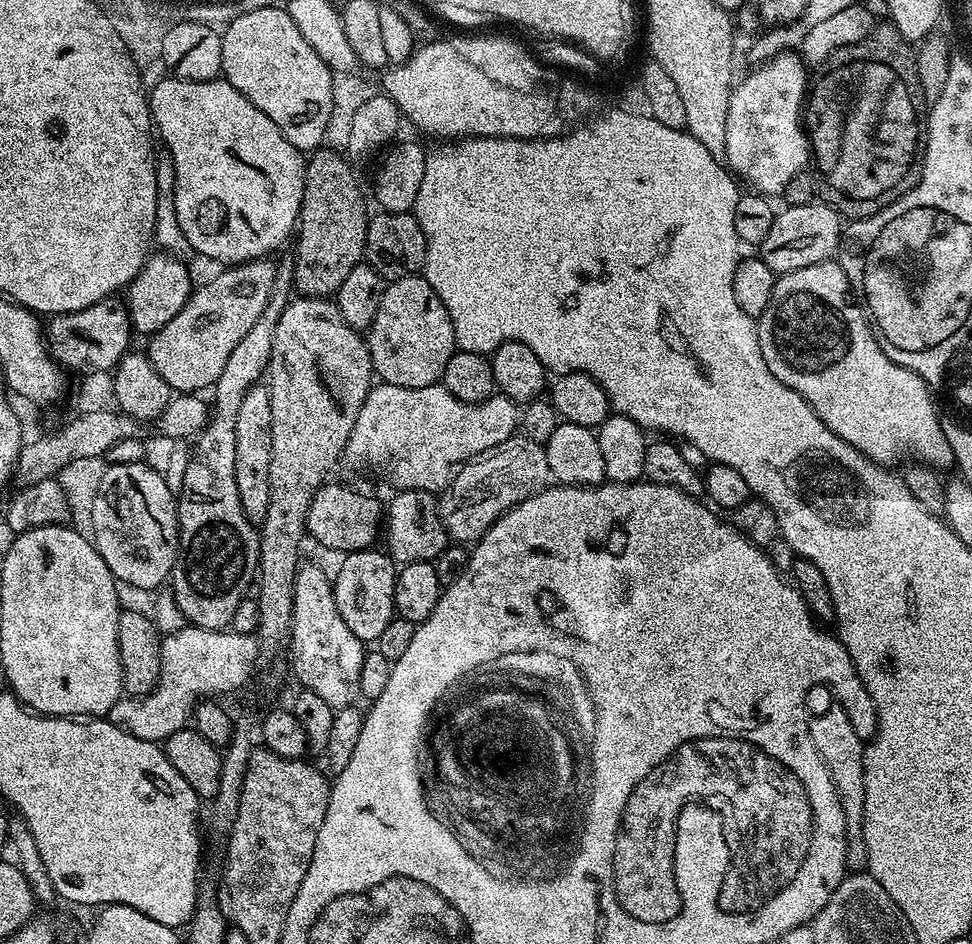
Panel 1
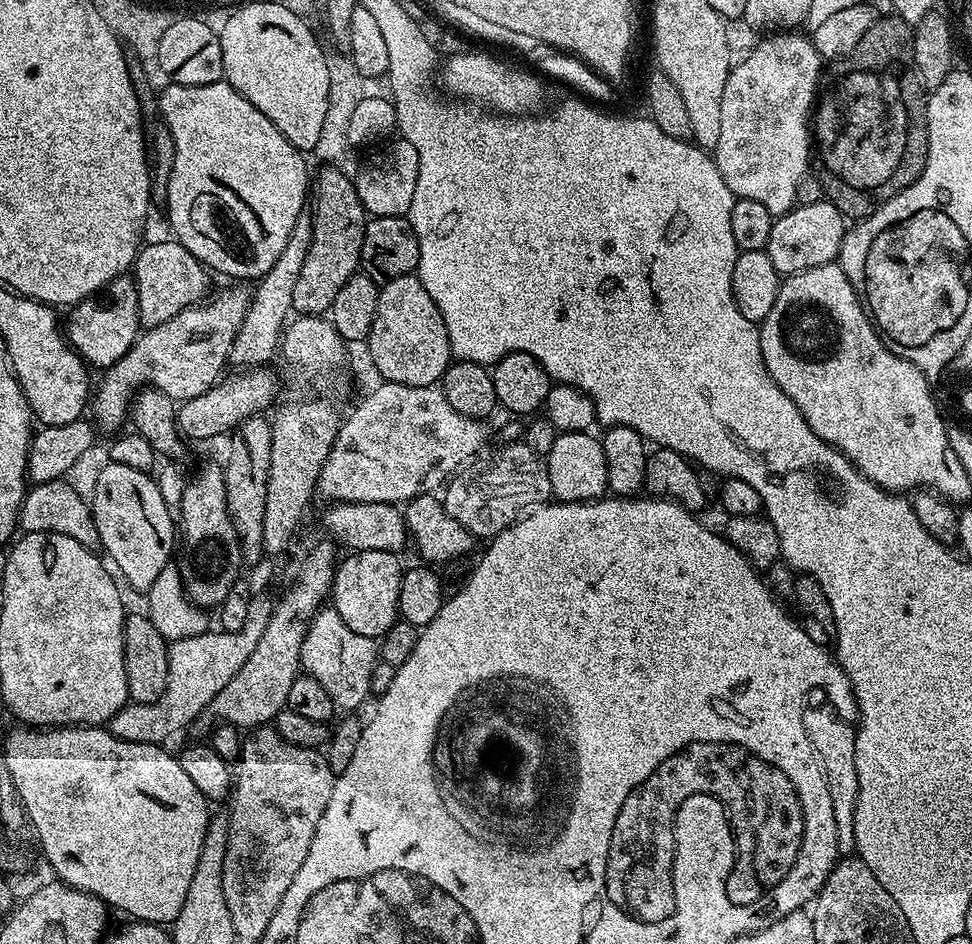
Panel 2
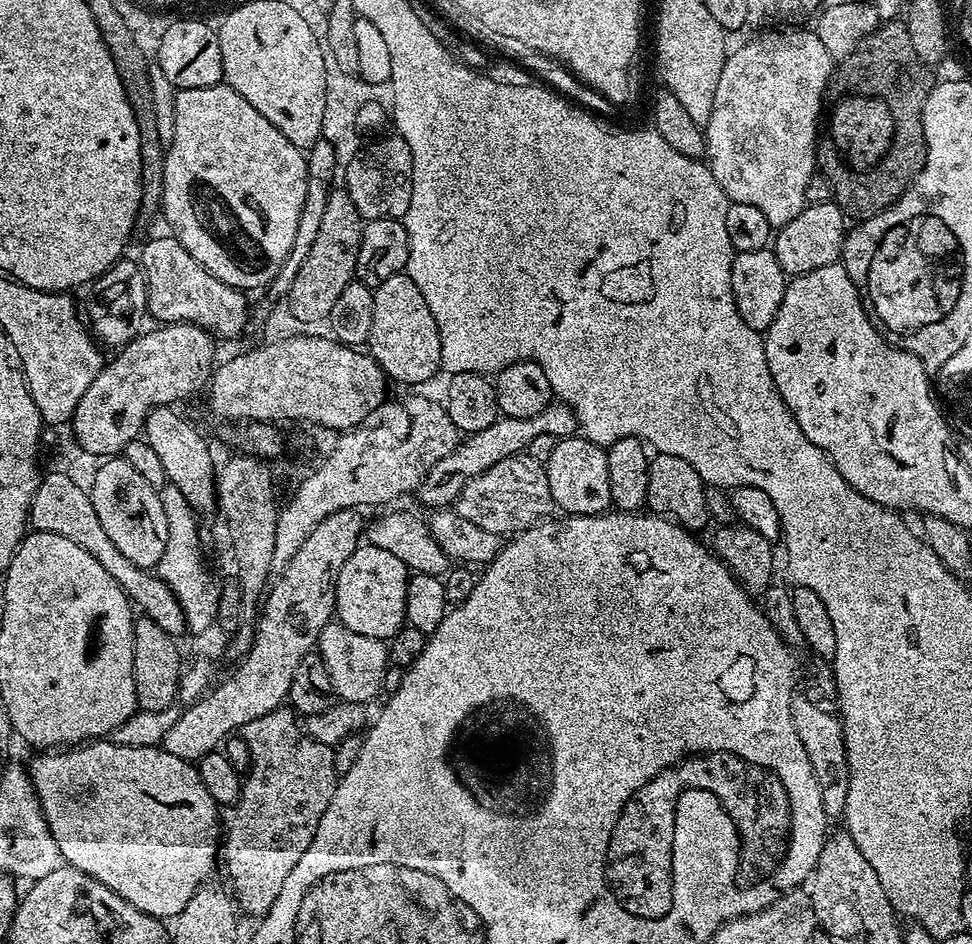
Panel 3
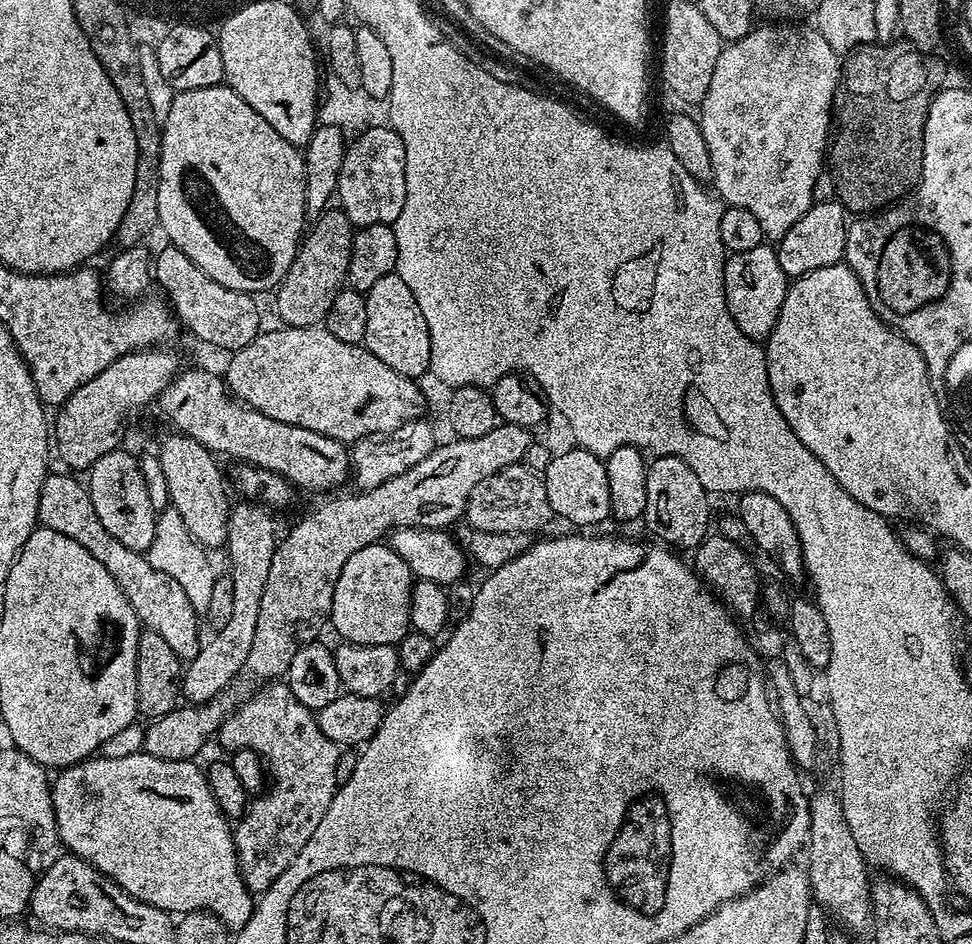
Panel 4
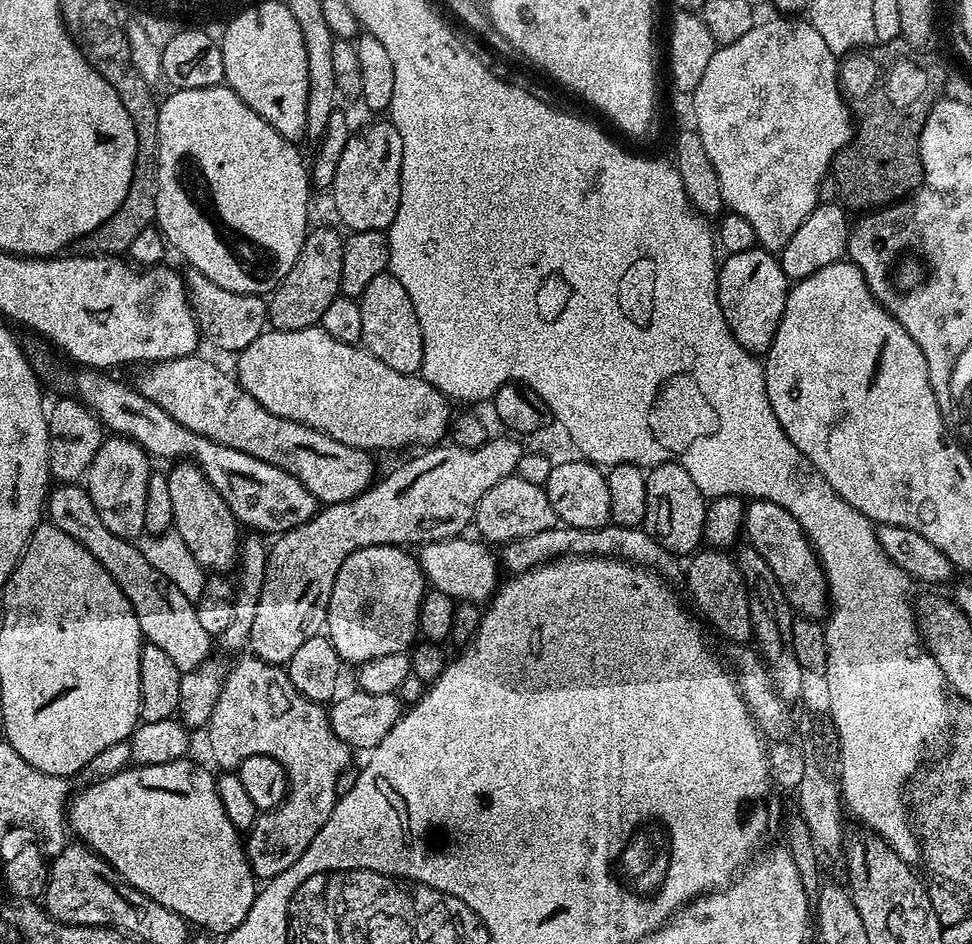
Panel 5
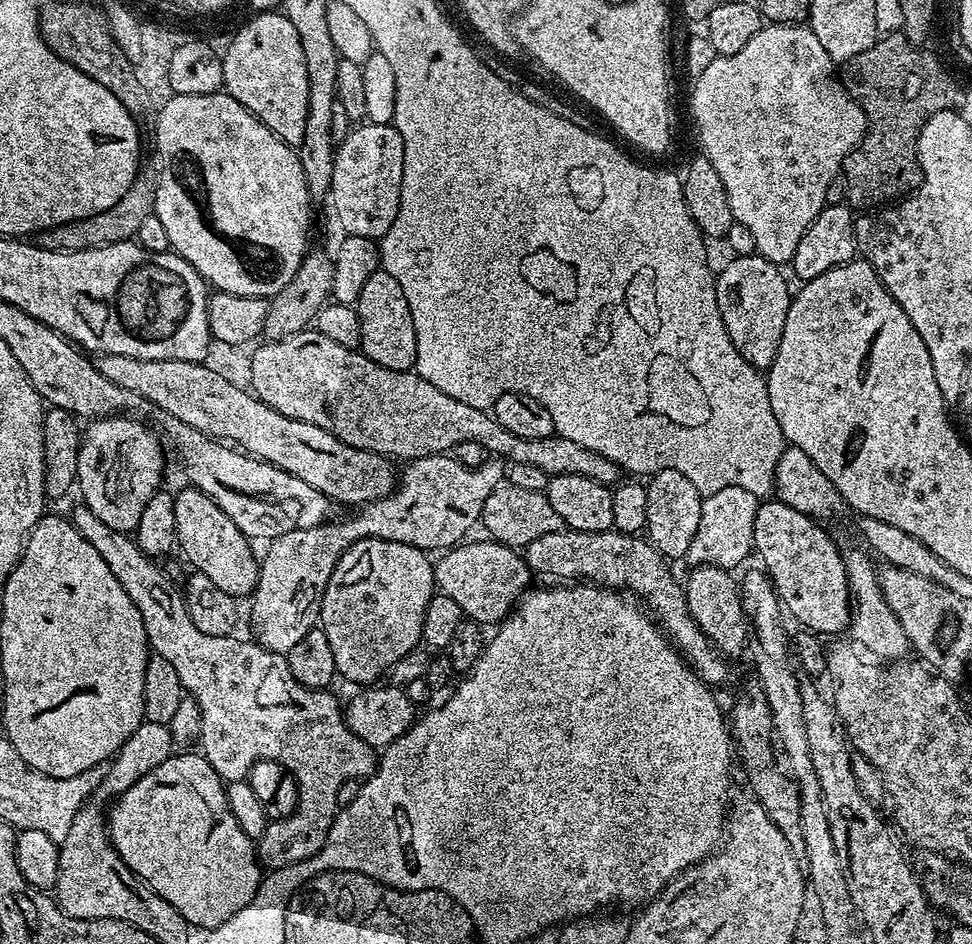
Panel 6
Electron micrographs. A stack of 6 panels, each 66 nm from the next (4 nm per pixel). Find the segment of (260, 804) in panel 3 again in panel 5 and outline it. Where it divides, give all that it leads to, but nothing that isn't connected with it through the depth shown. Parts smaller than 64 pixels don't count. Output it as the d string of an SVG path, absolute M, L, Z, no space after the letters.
M251 654L244 655L239 657L241 660L232 669L227 669L218 700L208 719L206 735L217 769L235 770L250 754L270 754L278 758L278 762L282 762L286 770L286 798L271 812L260 812L254 826L246 834L246 851L252 875L257 881L267 882L282 874L282 870L290 870L290 866L294 866L294 862L302 858L310 842L314 842L318 830L326 826L332 813L332 805L338 799L334 782L338 782L338 774L342 774L342 770L353 763L354 752L346 742L342 742L342 738L334 734L325 705L315 704L310 698L298 694L298 690L294 690L294 682L290 682L287 671L281 665L268 664Z

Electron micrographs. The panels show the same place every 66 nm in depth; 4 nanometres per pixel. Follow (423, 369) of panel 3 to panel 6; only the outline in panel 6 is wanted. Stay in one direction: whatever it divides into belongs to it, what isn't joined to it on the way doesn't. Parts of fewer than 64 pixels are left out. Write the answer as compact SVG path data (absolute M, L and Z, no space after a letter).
M378 270L370 274L366 286L362 286L362 294L358 294L354 307L358 322L362 322L359 351L366 358L378 362L378 366L386 366L386 370L413 371L416 367L414 318L410 314L410 305L406 302L402 286L398 286L390 274Z

